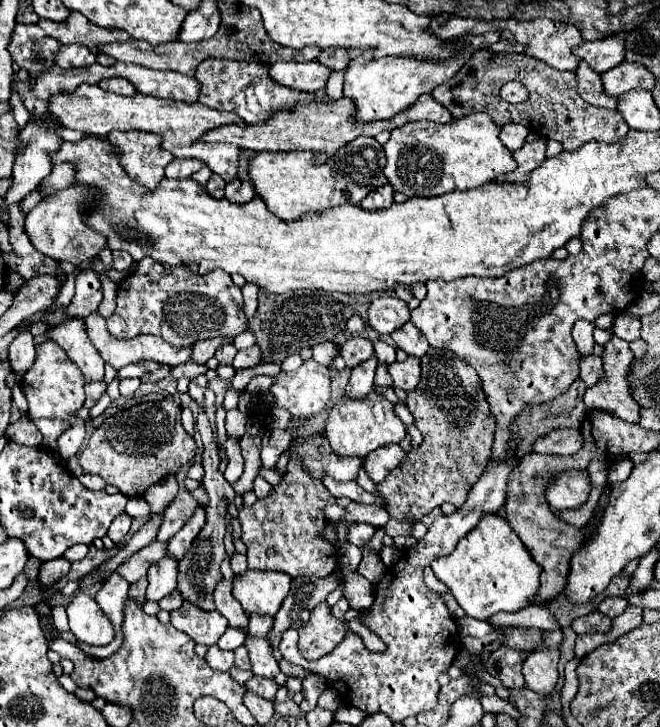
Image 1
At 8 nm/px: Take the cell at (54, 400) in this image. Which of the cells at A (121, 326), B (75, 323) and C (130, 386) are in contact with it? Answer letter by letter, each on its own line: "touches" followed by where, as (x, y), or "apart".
A: apart
B: touches (66, 354)
C: apart

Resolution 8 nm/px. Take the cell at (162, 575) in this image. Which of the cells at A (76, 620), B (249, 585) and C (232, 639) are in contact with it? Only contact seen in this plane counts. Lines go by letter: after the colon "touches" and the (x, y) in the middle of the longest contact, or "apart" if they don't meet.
A: apart
B: apart
C: apart

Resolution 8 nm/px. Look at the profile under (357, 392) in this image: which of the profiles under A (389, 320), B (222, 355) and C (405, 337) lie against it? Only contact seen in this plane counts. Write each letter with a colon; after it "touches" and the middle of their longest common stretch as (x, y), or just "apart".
A: apart
B: apart
C: apart

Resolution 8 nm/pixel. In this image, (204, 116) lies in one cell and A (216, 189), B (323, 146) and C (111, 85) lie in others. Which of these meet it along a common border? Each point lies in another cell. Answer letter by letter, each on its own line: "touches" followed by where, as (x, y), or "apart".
A: touches (220, 176)
B: touches (228, 143)
C: touches (115, 92)

